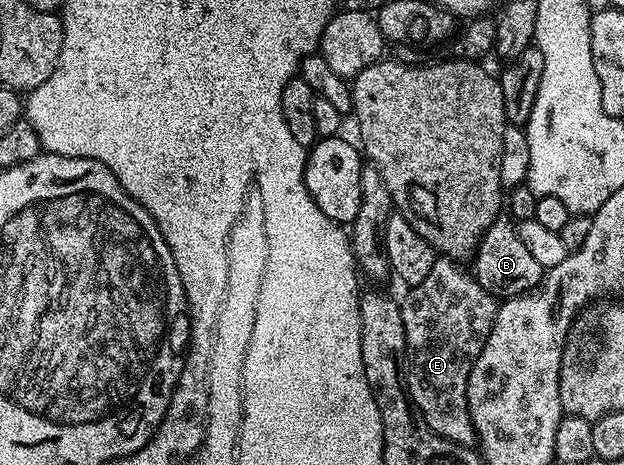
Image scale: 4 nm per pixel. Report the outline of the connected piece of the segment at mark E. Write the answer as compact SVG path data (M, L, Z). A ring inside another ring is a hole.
M437 258L430 266L430 274L422 282L411 285L399 301L404 327L404 350L406 353L406 391L409 401L426 422L426 426L442 438L455 444L472 446L476 444L476 431L468 409L468 379L470 370L486 346L486 338L494 326L498 307L497 297L491 296L472 275L464 272L459 263L447 258Z

